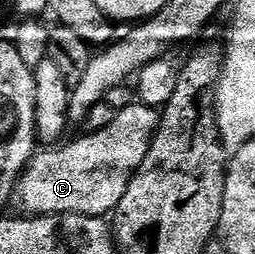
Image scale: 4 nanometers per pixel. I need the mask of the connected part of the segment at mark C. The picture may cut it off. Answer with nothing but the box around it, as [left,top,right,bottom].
[17,103,161,217]

